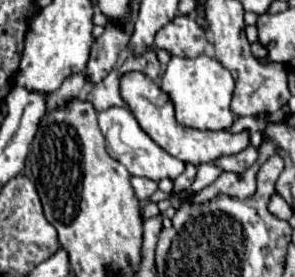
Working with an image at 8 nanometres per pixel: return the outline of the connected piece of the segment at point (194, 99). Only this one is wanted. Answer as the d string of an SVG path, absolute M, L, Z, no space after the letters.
M199 55L195 59L171 57L161 79L161 89L173 101L175 119L179 125L209 131L229 129L233 125L233 113L229 109L229 103L235 89L235 81L231 73L223 69L223 65L219 65L217 59L207 55Z

